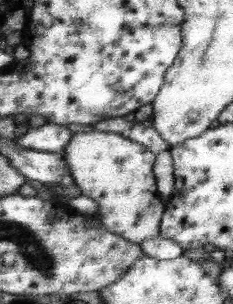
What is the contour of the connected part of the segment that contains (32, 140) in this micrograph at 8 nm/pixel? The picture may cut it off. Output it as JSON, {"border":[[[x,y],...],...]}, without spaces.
{"border":[[[45,122],[40,127],[29,129],[19,144],[36,151],[64,152],[72,134],[67,125]]]}

